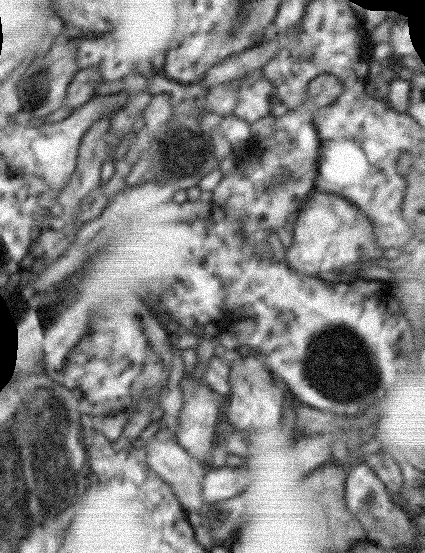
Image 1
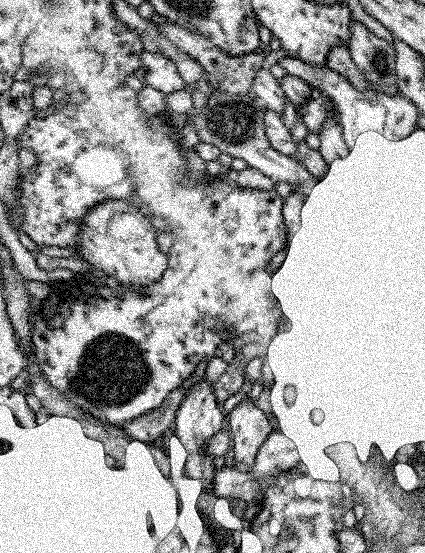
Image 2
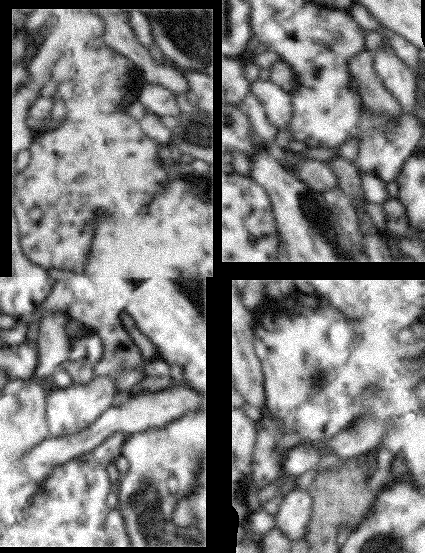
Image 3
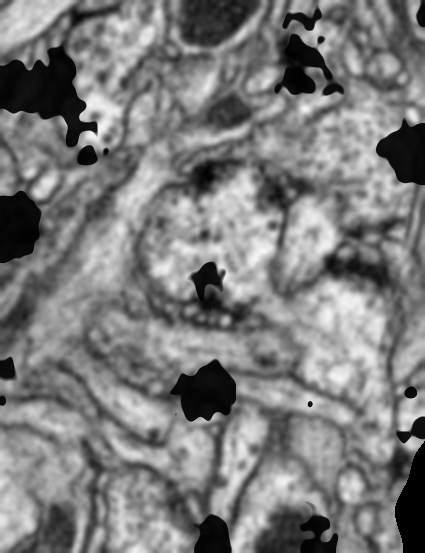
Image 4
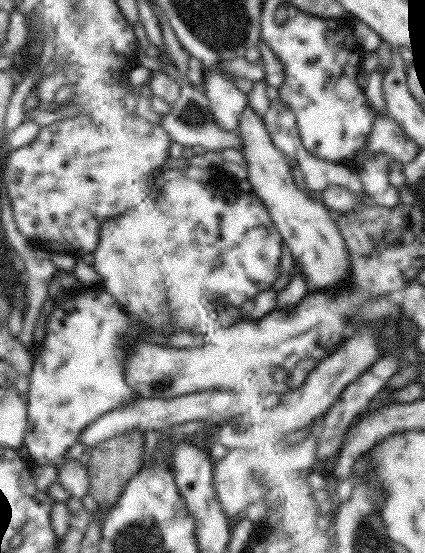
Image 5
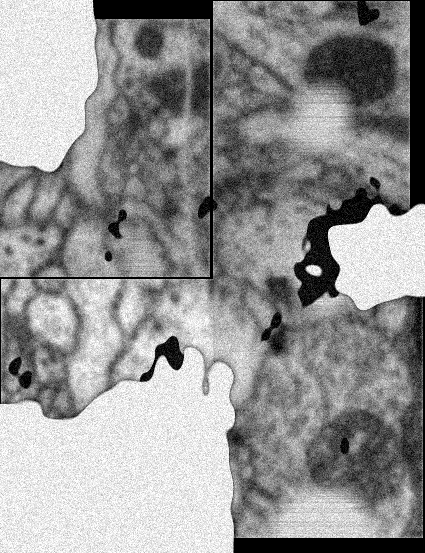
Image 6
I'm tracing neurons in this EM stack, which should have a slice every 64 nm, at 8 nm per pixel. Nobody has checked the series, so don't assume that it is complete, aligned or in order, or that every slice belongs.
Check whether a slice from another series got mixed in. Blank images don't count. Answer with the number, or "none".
6

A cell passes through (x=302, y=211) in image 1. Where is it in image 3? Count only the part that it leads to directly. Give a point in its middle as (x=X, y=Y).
(x=121, y=267)

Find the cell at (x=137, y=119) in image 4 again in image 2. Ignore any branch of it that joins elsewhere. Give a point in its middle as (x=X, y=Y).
(x=270, y=91)

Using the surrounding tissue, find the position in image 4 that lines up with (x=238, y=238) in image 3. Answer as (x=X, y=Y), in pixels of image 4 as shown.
(x=178, y=249)

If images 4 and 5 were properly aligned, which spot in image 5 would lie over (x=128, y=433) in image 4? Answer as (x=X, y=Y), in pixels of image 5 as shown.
(x=295, y=438)

